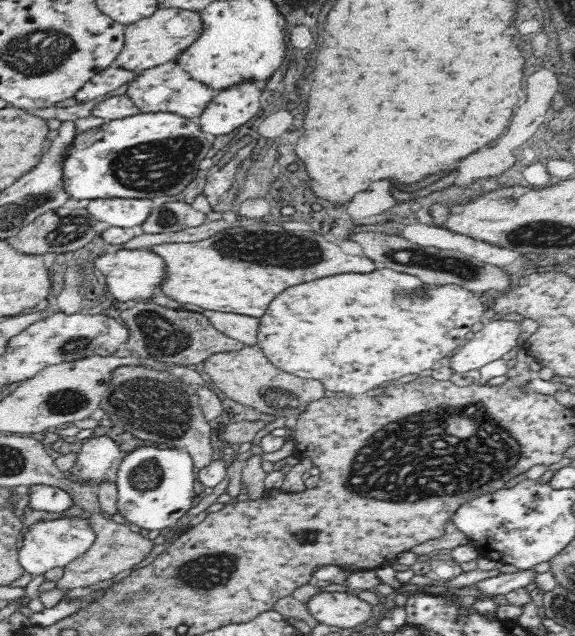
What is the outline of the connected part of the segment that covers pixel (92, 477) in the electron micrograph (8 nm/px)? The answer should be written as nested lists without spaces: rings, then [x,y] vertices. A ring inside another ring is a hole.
[[[98,435],[90,437],[86,440],[80,452],[77,453],[71,469],[68,471],[68,476],[74,476],[77,482],[84,486],[98,487],[100,484],[107,482],[108,484],[116,484],[118,468],[124,460],[126,453],[120,449],[120,446],[108,435]]]

